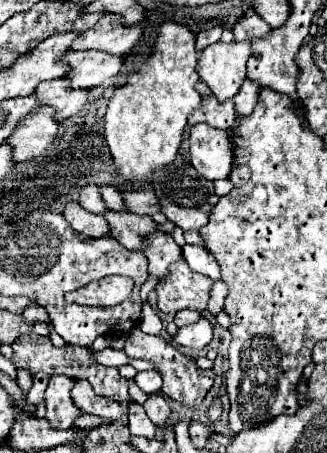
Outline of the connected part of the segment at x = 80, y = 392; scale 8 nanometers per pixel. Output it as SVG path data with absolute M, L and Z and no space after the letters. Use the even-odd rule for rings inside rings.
M78 379L74 389L72 389L72 401L78 405L78 409L82 409L84 413L92 413L92 415L100 415L106 419L120 419L124 415L124 407L118 401L110 401L108 397L100 397L94 393L92 385L84 379Z

